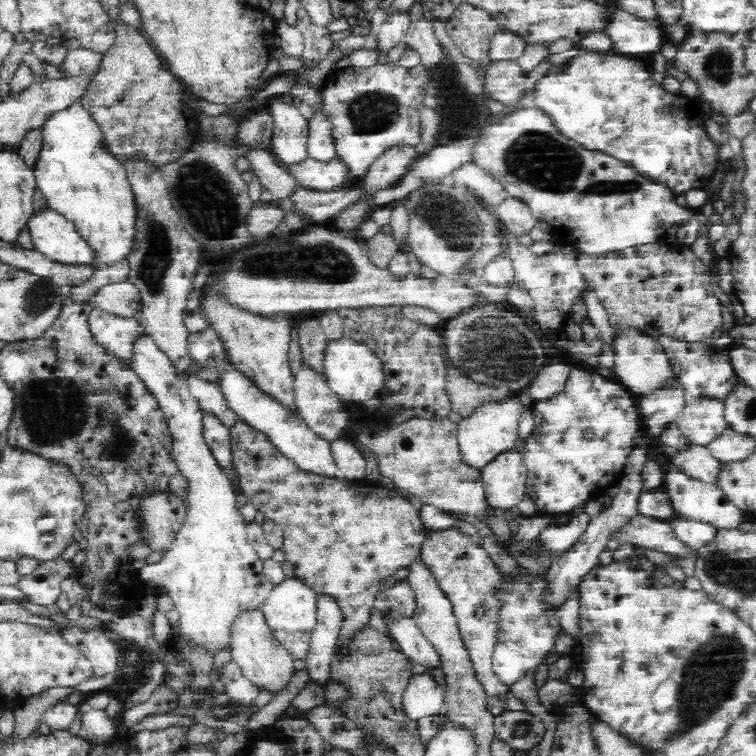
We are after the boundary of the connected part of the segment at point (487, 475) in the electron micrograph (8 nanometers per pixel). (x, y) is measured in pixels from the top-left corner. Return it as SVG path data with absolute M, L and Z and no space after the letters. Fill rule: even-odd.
M515 447L486 463L481 473L487 504L492 507L516 507L527 492L527 468Z

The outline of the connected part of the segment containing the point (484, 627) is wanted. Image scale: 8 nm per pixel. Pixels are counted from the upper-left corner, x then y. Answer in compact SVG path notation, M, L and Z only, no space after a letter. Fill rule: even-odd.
M454 527L428 531L417 562L432 575L440 591L449 600L474 678L480 683L486 698L495 698L501 704L503 712L510 712L512 708L508 698L509 686L496 676L491 661L497 629L495 619L497 604L490 597L491 584L499 579L500 571L484 548L475 547L475 540L474 536L466 536Z

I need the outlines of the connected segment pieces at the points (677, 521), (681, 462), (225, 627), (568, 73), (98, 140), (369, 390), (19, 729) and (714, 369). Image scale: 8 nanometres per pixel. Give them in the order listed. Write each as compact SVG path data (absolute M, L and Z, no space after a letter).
M674 516L668 521L676 540L684 548L691 549L693 552L710 542L714 536L715 528L699 520L692 520L684 516Z
M706 445L690 446L688 450L676 454L671 460L690 478L714 485L720 480L722 463L711 456Z
M152 338L142 340L137 345L134 361L134 372L144 382L166 415L167 425L173 437L173 448L169 457L175 461L177 468L189 484L186 500L187 517L176 535L172 548L160 561L145 564L136 570L137 580L148 588L162 589L166 595L169 595L174 602L175 610L180 614L182 631L194 637L196 641L208 645L212 651L218 652L218 648L229 646L229 624L235 612L240 607L262 607L275 587L263 574L263 563L256 558L256 552L247 541L245 531L247 522L238 511L235 501L238 492L234 488L232 479L228 477L228 473L224 473L220 461L216 459L216 455L212 453L203 438L201 408L190 394L187 382L182 381L178 371L168 362L167 356L158 351Z
M598 52L576 56L564 66L552 67L536 83L535 104L552 116L554 125L564 136L582 144L584 148L608 153L644 178L664 184L676 196L683 195L692 188L708 189L720 162L717 160L716 145L705 129L705 114L701 103L695 98L666 91L651 77L645 64L636 60L640 59Z
M81 100L76 102L73 106L60 110L59 112L54 112L50 117L48 117L44 124L41 126L41 147L38 156L36 157L35 163L33 164L35 181L37 188L42 192L42 196L46 198L47 208L53 210L54 212L60 213L62 216L65 216L66 219L72 221L75 224L76 230L83 236L84 240L87 241L87 244L92 245L96 249L96 262L94 266L100 264L100 262L111 261L112 259L117 259L120 257L126 257L127 252L129 251L129 246L131 245L131 238L133 235L133 224L135 219L135 204L133 192L131 191L130 183L127 179L127 174L125 171L124 165L118 162L114 156L108 154L104 148L104 141L102 139L102 133L99 129L99 126L96 124L96 121L92 120L90 114L84 110L82 107Z
M346 336L327 339L324 352L321 353L321 361L328 387L340 400L358 405L378 395L377 392L382 386L382 365L366 344Z
M53 686L44 692L31 694L20 700L10 711L14 717L12 735L27 737L43 720L48 707L63 702L64 698L74 691L74 687Z
M660 336L657 340L669 360L672 374L683 381L687 393L686 400L708 398L724 402L736 391L736 388L739 388L727 349L717 350L714 346L706 345L702 341L684 342L668 336Z

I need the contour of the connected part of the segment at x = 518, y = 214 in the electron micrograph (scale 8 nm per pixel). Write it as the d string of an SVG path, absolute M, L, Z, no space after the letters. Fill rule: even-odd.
M510 195L494 207L494 212L509 234L516 239L523 234L529 234L530 229L538 221L524 201Z

